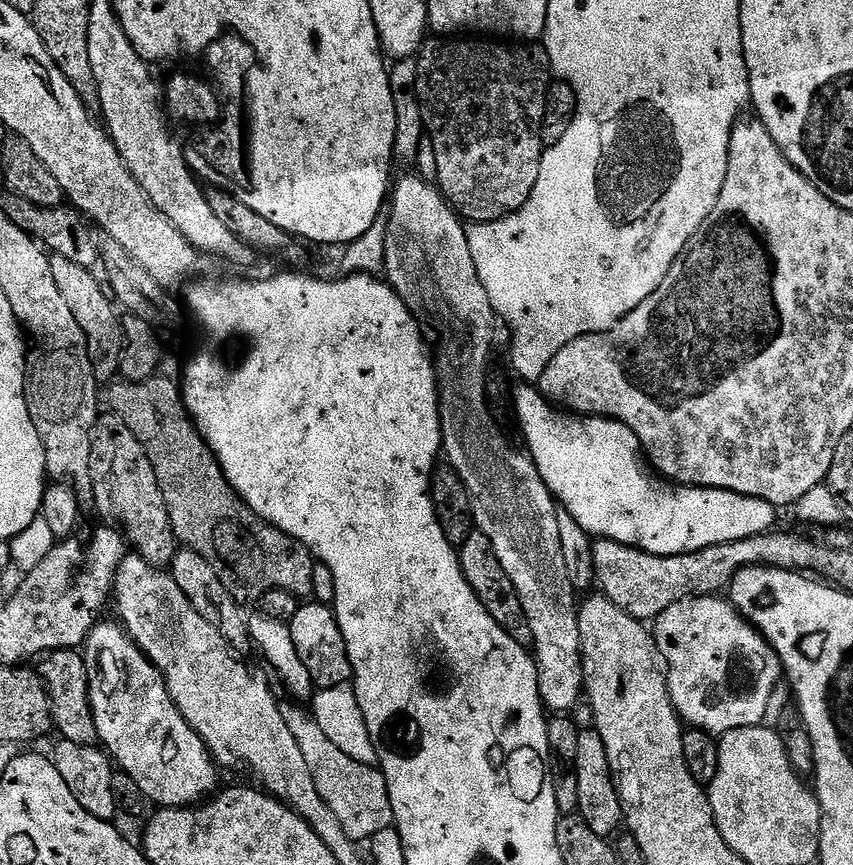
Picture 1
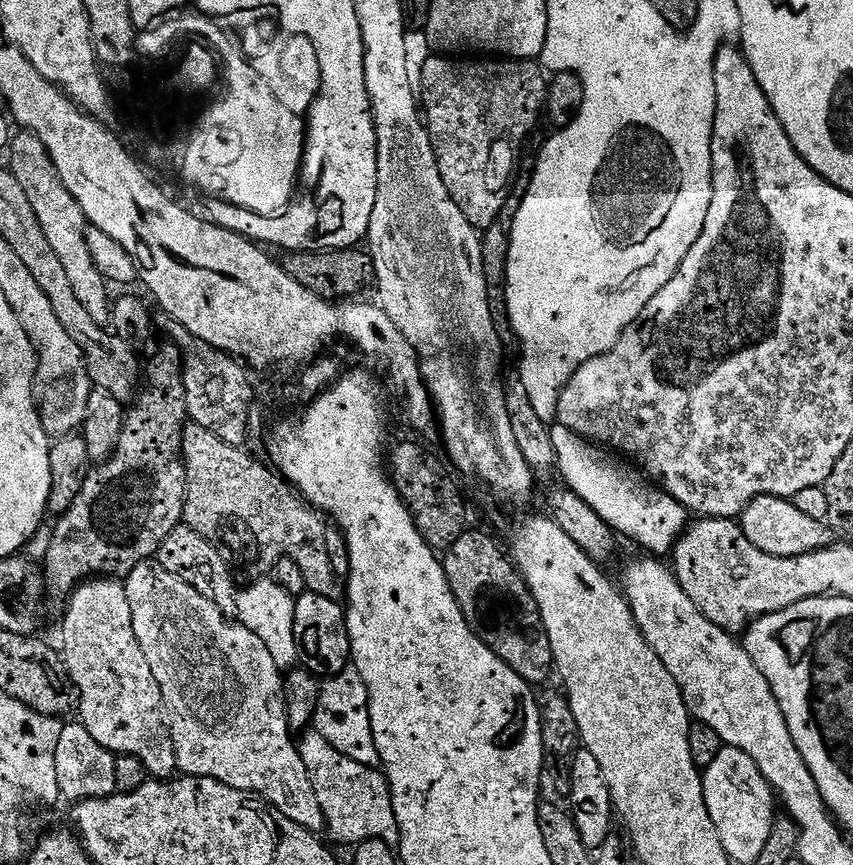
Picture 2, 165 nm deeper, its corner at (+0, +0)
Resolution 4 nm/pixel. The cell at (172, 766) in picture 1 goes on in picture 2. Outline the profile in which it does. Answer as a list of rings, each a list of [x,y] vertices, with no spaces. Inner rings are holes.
[[[90,578],[77,585],[66,607],[60,650],[69,679],[78,695],[80,722],[89,730],[90,736],[108,752],[116,756],[138,758],[153,779],[171,779],[178,769],[167,704],[134,632],[133,612],[123,583],[114,578]]]

